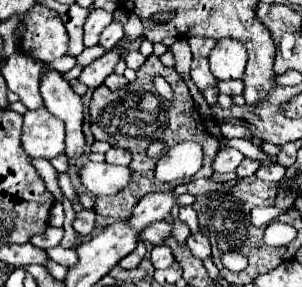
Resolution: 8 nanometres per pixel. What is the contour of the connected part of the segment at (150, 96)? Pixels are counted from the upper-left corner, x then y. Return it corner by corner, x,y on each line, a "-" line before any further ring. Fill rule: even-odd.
152,54
143,66
136,70
136,80
130,82
124,88
126,94
102,94
102,86
94,90
92,100
90,100
90,130
94,134
94,140
104,140
114,148
126,148
126,150
132,152
132,162
130,162
132,184
128,184
124,190
120,190
120,194
98,196
96,202
94,202
96,214
100,214
104,218
114,218
114,220
128,220
132,216
136,202
144,194
156,192
156,190
172,190
178,184
178,182
158,182
158,180
154,180
154,160
156,158
150,158
146,154
146,148
154,140
160,140
166,146
178,144
182,140
200,142
202,148
204,148
204,164
194,174
194,180
212,176
210,166
212,166
212,158
216,156
216,150
220,148
220,144
212,134
208,134
204,122
194,118
196,116
194,100
190,98
186,84
180,80
180,76
176,76
176,71
173,71
173,69
164,67
158,57
-
156,76
166,78
168,84
172,86
172,92
174,92
172,102
164,102
164,100
160,100
160,94
156,94
156,90
154,90
154,78

